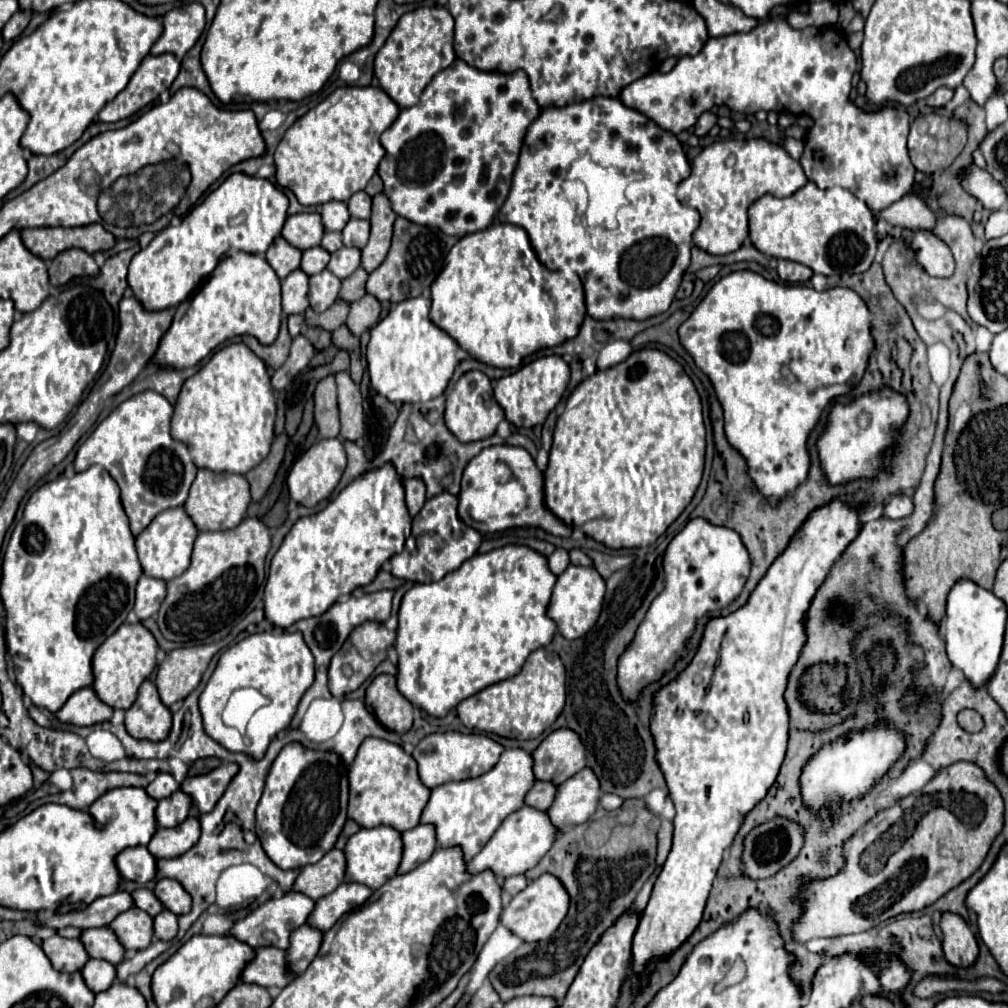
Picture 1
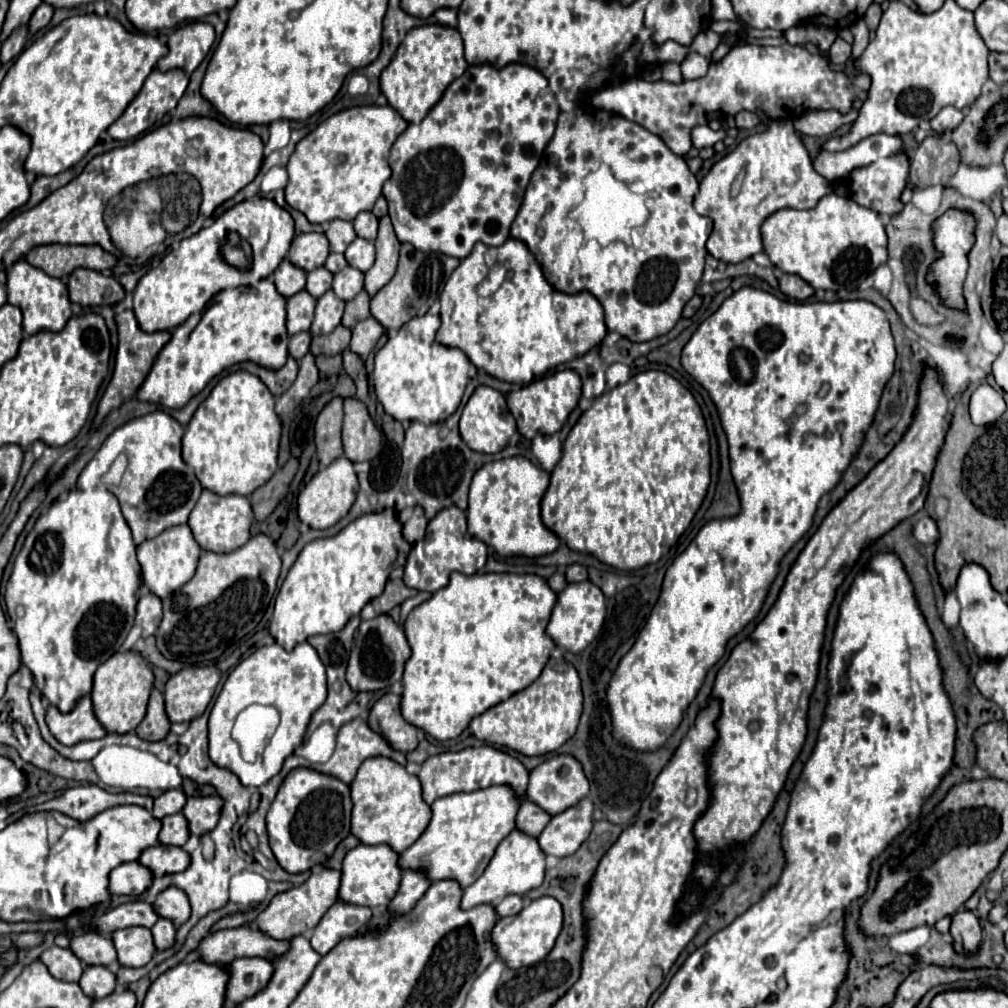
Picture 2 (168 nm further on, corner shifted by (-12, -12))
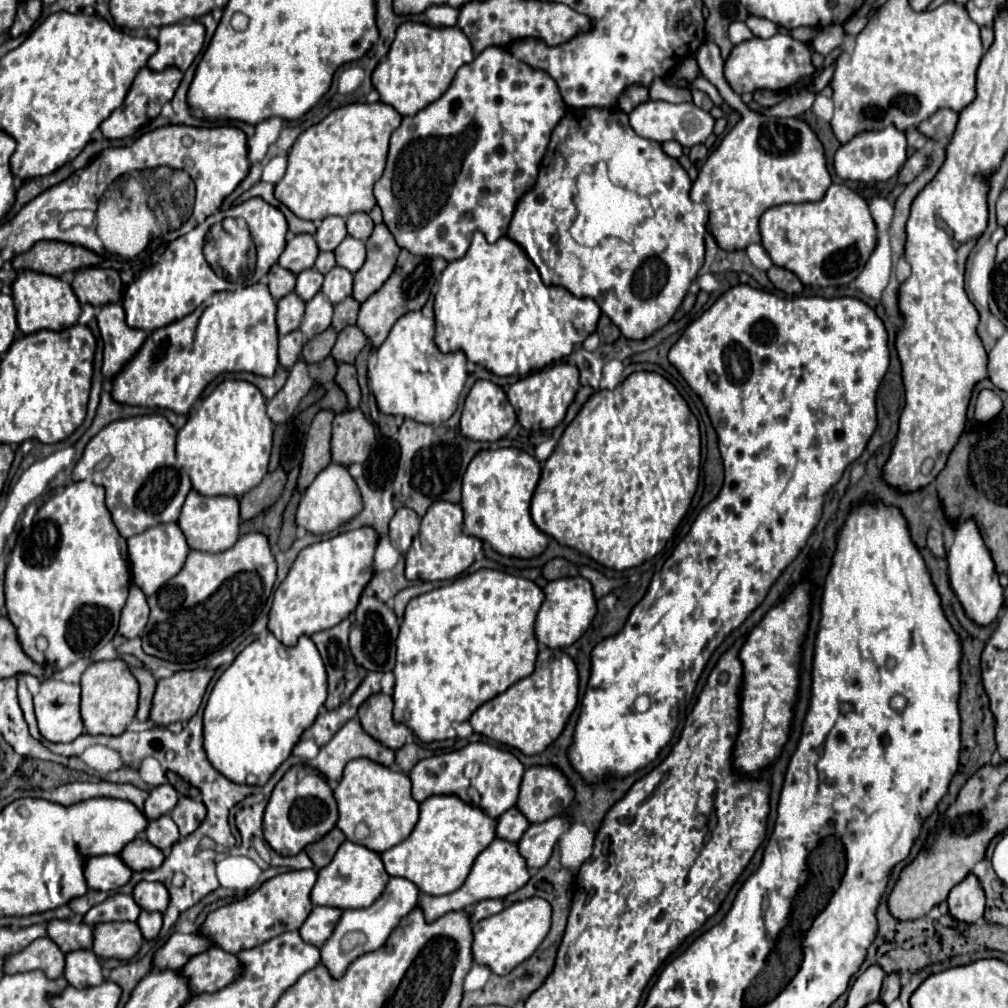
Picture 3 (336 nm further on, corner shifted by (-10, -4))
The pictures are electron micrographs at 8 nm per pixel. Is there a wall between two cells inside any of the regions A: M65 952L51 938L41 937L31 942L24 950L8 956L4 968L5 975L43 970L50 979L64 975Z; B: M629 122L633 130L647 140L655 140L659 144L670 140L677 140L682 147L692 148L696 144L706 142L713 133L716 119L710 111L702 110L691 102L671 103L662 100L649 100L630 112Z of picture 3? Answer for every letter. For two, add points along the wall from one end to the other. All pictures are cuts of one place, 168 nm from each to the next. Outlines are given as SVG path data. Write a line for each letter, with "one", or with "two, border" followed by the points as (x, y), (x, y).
A: one
B: one

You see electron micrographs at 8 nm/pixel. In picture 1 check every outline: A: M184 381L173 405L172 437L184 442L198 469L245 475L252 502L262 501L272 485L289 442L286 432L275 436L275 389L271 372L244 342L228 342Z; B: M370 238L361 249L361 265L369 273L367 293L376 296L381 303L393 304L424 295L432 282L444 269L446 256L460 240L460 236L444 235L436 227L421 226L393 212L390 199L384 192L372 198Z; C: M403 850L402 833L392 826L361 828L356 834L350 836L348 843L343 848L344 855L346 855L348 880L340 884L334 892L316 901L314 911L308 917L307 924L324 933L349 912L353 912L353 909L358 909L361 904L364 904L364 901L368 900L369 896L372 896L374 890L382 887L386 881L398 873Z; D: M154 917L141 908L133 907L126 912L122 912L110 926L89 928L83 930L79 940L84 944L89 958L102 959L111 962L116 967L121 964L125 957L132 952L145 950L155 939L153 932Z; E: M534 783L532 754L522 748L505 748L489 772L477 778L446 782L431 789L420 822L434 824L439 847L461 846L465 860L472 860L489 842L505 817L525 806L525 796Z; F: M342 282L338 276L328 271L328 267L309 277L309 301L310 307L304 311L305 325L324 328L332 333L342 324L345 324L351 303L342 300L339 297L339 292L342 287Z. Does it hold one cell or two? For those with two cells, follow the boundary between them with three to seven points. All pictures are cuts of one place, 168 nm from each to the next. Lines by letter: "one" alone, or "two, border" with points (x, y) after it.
A: two, border (275, 436), (269, 452), (244, 474)
B: two, border (396, 216), (393, 221), (389, 250), (383, 262), (369, 273)
C: two, border (348, 880), (363, 883), (373, 890)
D: two, border (110, 925), (117, 939), (128, 953)
E: one
F: two, border (339, 297), (321, 312), (316, 312), (310, 307)

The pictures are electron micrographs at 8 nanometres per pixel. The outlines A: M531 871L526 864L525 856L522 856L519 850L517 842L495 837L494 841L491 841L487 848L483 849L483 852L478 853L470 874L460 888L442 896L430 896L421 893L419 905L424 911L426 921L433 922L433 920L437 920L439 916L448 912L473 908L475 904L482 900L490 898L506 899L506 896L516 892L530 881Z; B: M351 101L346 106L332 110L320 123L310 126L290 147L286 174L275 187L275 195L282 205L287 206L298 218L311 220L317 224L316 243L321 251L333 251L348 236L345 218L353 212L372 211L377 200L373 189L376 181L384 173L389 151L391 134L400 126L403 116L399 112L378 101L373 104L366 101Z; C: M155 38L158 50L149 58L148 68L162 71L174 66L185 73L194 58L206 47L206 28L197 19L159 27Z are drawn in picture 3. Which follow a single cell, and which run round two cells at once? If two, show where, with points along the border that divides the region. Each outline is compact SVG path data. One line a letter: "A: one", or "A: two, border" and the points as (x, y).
A: one
B: two, border (344, 219), (340, 215), (332, 214), (327, 215), (317, 224)
C: one

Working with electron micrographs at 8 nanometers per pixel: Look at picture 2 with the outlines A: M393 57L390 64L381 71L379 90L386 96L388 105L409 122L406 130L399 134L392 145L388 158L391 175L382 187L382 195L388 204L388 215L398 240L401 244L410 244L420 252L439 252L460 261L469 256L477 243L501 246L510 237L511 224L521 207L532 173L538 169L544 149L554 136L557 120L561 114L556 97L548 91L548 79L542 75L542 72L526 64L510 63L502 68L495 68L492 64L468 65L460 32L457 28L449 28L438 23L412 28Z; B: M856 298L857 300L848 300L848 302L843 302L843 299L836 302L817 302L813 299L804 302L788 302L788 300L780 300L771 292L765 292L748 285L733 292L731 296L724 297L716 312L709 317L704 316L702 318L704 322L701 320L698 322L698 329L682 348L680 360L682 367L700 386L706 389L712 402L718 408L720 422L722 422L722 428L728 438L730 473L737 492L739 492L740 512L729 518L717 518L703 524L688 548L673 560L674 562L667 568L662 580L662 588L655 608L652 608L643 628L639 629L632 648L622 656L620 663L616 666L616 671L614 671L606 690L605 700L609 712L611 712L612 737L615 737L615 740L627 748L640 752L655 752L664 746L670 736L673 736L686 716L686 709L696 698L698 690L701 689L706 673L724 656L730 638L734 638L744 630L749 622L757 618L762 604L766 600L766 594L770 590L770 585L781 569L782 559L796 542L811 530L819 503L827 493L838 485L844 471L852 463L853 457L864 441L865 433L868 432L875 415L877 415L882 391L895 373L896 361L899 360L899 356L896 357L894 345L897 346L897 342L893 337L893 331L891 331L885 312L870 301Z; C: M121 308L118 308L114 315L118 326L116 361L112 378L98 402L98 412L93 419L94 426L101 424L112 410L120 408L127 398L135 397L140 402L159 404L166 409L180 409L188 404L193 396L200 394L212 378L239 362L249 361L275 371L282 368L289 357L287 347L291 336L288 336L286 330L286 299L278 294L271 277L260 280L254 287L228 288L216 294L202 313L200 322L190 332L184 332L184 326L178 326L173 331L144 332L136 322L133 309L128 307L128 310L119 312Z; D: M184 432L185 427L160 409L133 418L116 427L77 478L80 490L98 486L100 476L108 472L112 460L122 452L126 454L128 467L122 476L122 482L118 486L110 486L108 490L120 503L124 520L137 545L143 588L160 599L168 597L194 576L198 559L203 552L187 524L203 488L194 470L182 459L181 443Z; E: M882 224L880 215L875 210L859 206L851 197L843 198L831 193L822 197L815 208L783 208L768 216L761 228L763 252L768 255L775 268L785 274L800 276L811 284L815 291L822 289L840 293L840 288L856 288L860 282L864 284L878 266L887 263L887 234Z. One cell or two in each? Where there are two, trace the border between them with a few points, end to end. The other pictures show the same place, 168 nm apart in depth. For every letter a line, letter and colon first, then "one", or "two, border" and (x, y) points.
A: two, border (469, 65), (445, 88), (438, 101), (420, 121), (409, 123)
B: one
C: two, border (171, 331), (169, 339), (153, 359), (151, 368), (137, 388), (135, 396)
D: two, border (186, 524), (182, 523), (168, 527), (158, 535), (146, 539), (137, 545)
E: one

